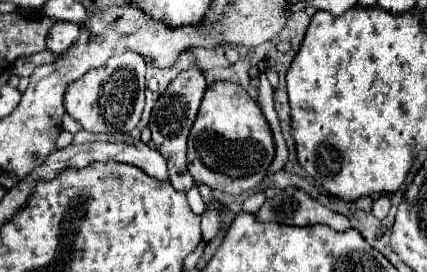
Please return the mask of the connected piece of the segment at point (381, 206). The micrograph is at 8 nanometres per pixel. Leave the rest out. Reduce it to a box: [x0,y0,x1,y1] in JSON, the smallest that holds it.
[373,196,391,220]

